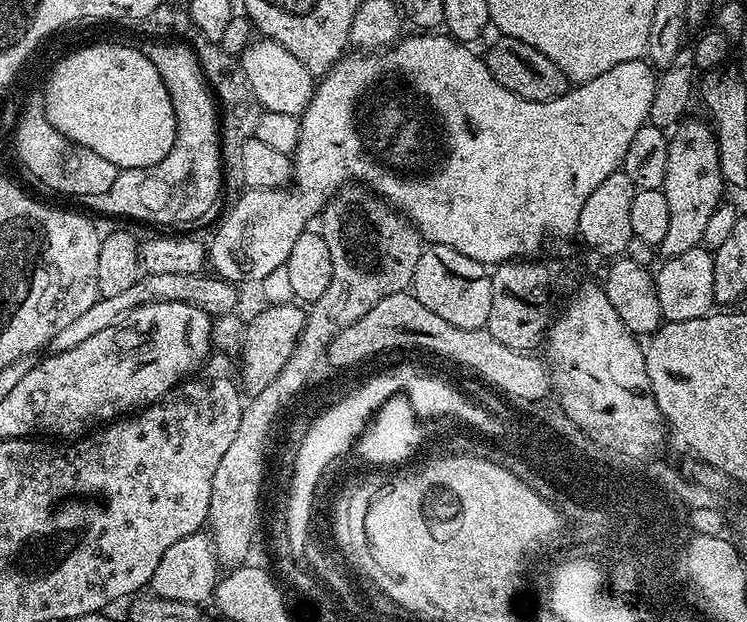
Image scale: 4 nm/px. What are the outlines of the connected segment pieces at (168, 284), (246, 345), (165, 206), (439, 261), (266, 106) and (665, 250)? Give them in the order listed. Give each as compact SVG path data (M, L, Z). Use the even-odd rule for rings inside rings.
M141 274L130 286L130 290L125 290L123 294L112 294L110 296L100 296L94 302L94 306L89 306L79 318L74 318L74 322L58 330L54 338L47 346L49 353L61 352L62 350L72 350L81 342L86 342L94 334L106 330L106 326L114 326L130 310L134 310L143 304L152 304L155 300L166 302L167 300L184 300L187 304L193 304L207 312L209 316L230 315L235 313L240 307L240 292L235 283L230 280L222 280L212 274Z
M296 302L269 304L262 308L252 321L250 319L247 321L246 335L243 337L242 347L238 352L241 380L239 383L245 389L248 387L249 393L252 394L266 390L266 386L270 386L270 382L274 382L274 378L278 376L278 370L286 364L286 358L290 358L290 354L302 334L306 319L305 309Z
M148 42L148 45L143 45L143 52L146 54L146 58L150 58L154 62L154 66L158 66L158 74L162 74L162 82L166 82L168 87L168 93L172 99L172 105L174 106L174 114L176 115L176 136L174 146L171 147L170 154L162 160L161 163L155 163L154 166L136 167L121 169L119 174L114 180L110 190L104 194L84 195L80 198L80 202L85 209L92 209L102 214L110 214L112 216L124 216L126 218L134 218L136 220L142 220L144 222L152 222L154 224L164 224L166 226L170 224L188 224L196 220L200 220L212 207L216 204L216 199L222 196L222 173L220 174L220 160L222 160L221 153L221 138L220 129L218 127L218 104L214 99L213 93L210 91L209 83L206 81L204 71L201 68L196 53L192 51L191 47L184 42Z
M428 244L424 253L418 258L418 266L414 266L414 278L410 285L413 296L429 310L434 310L438 318L446 318L454 326L462 326L466 331L484 328L490 318L490 298L492 297L492 274L489 265L478 262L474 258L466 258L466 254L458 254L450 246Z
M256 38L253 44L245 46L244 53L239 53L238 59L245 81L249 83L250 90L263 111L299 117L305 106L312 101L313 73L302 66L302 62L298 62L298 58L294 58L286 46L267 38Z
M685 119L671 133L668 141L663 190L670 209L670 223L666 229L666 238L662 238L658 245L659 255L661 252L664 258L686 254L686 250L701 247L706 222L710 222L710 214L714 214L714 210L725 199L726 185L718 166L718 144L712 125L692 119Z

